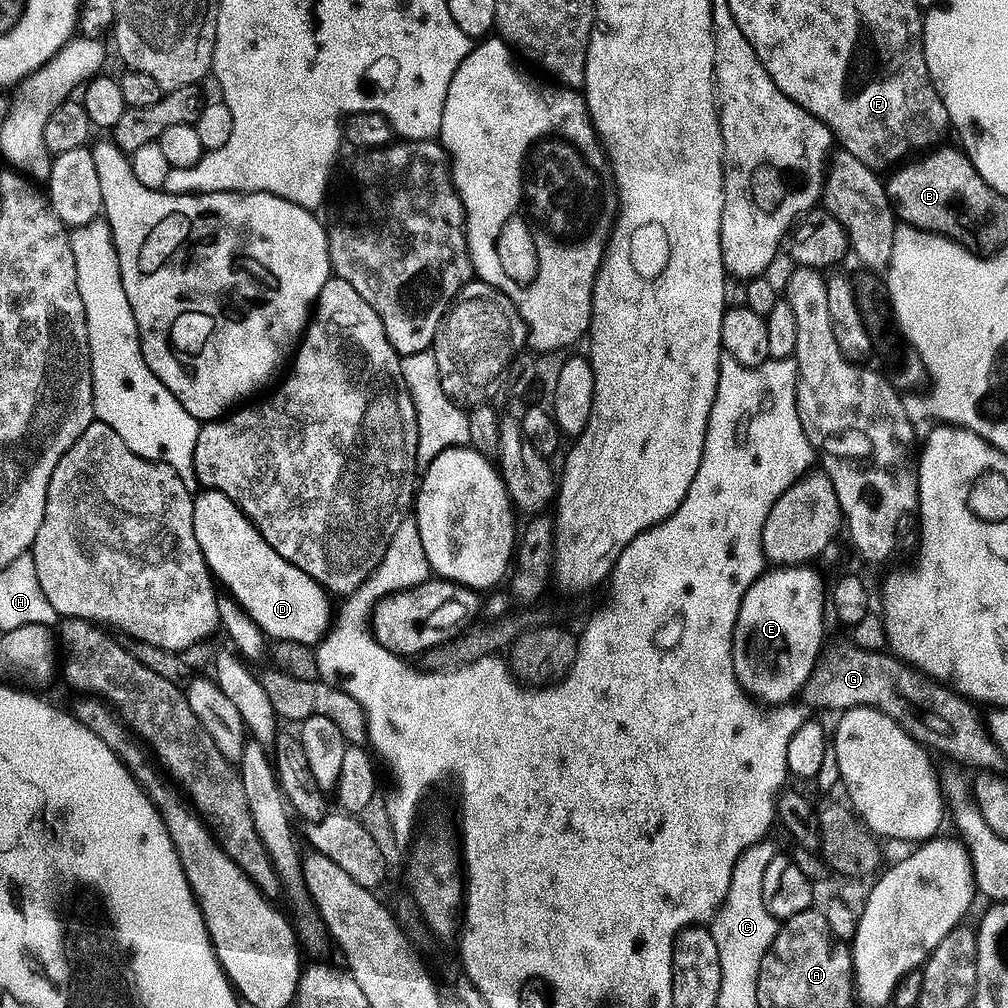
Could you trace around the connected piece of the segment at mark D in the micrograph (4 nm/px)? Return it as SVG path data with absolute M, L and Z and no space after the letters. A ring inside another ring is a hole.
M204 490L196 496L194 534L198 534L198 546L202 546L208 571L219 583L221 580L228 587L227 595L235 600L240 609L264 631L265 637L273 641L285 640L309 646L315 646L327 637L334 624L334 608L332 612L331 604L333 601L329 593L325 592L324 587L318 582L314 582L310 574L298 570L298 566L286 562L286 558L279 556L274 546L266 542L266 538L260 533L254 521L235 502L226 498L226 494Z

